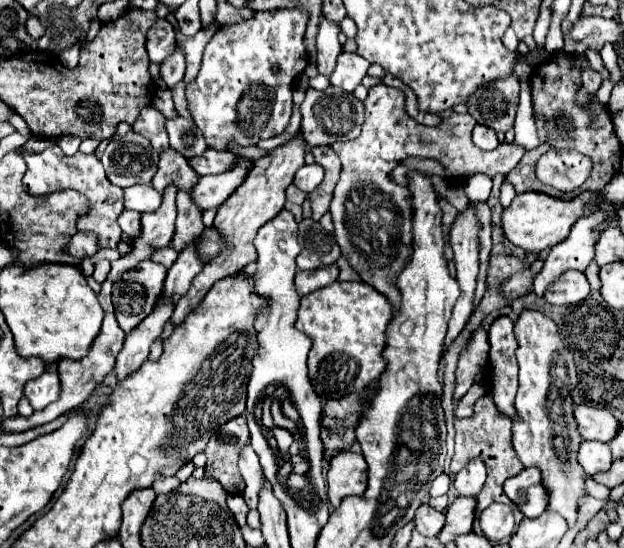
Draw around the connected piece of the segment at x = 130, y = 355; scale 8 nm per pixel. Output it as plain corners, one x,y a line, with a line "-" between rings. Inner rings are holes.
159,297
155,309
135,327
135,331
127,333
125,345
117,355
117,363
115,363
115,373
119,381
131,375
133,371
137,371
143,361
147,361
149,347
163,333
163,327
169,321
173,309
175,309
173,301

